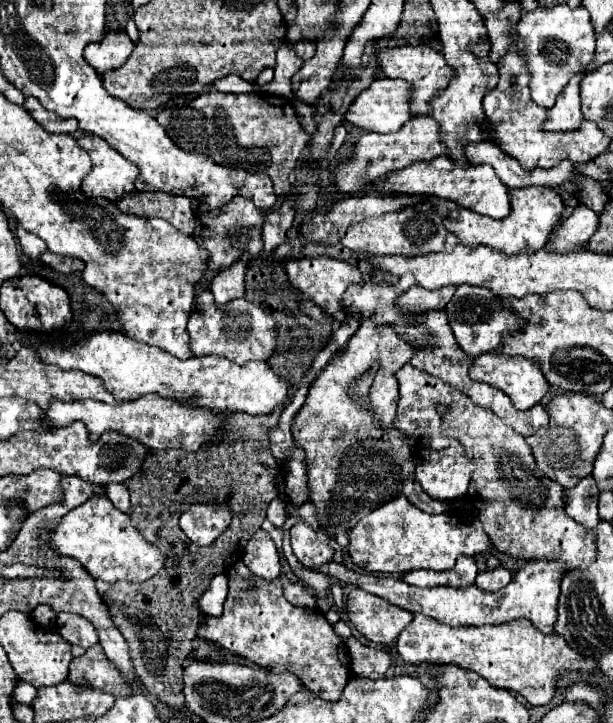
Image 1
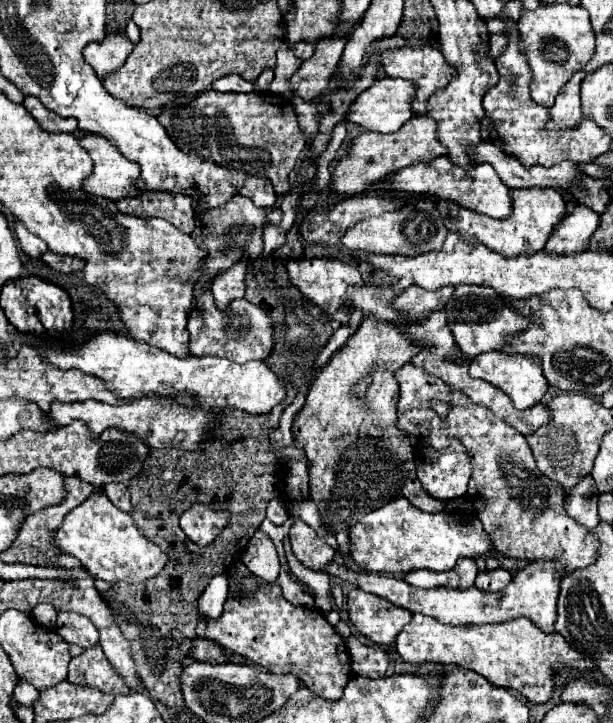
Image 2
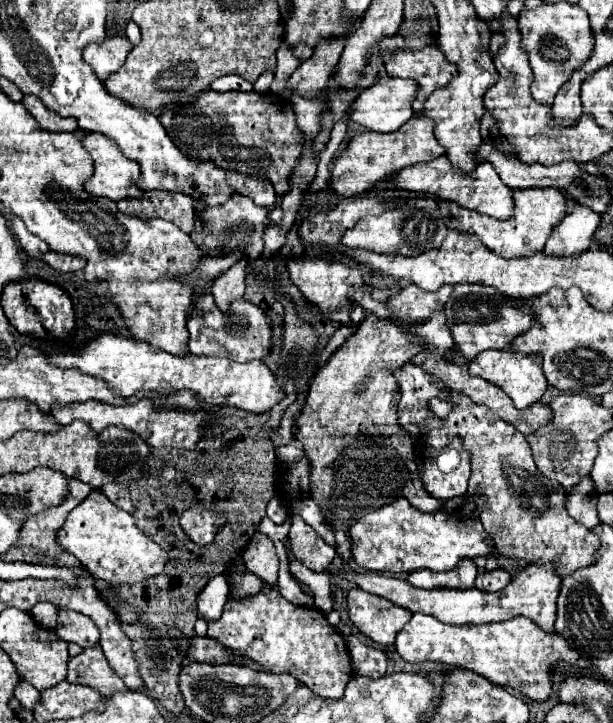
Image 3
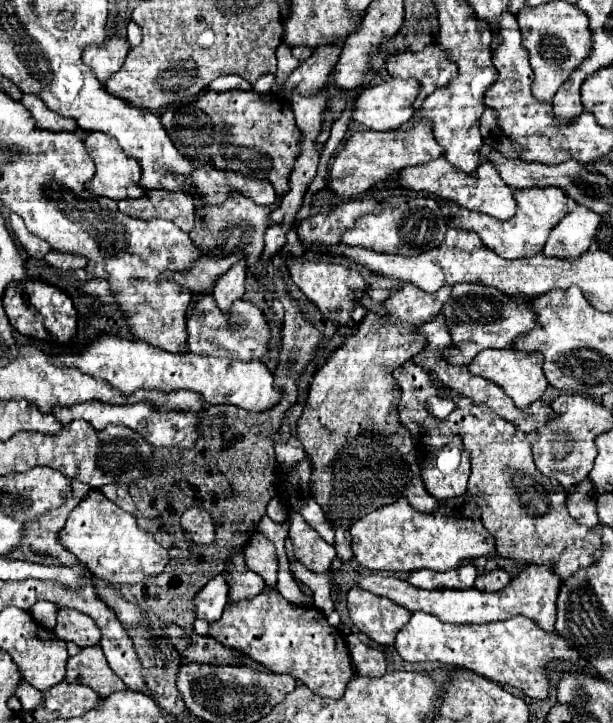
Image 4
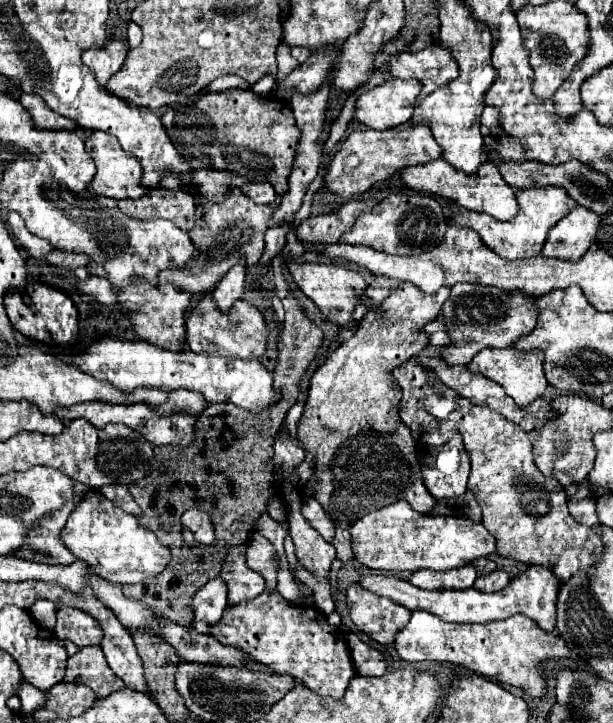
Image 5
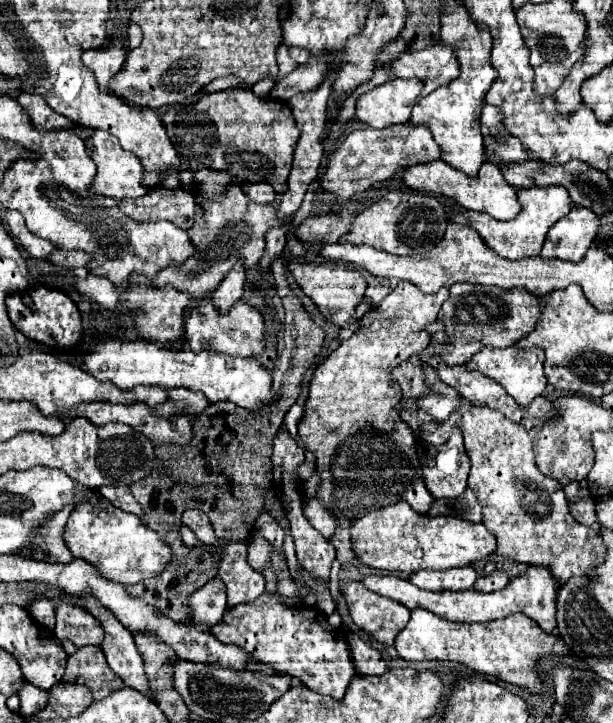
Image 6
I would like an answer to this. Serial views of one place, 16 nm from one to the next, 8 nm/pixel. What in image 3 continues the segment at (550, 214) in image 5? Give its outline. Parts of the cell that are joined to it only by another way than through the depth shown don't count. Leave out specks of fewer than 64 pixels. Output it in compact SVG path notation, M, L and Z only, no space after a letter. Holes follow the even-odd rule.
M528 188L528 190L512 190L512 198L516 200L516 212L508 220L496 220L466 208L450 200L438 200L440 214L444 216L446 228L456 228L458 232L468 232L468 236L476 234L478 240L488 246L490 250L502 254L504 258L518 258L518 256L532 256L544 250L544 244L556 224L566 216L568 200L562 190L558 188Z

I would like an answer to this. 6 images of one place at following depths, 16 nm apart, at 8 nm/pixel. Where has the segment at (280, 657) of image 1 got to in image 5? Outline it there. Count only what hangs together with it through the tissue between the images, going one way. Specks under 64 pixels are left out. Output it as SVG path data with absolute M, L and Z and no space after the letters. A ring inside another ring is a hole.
M264 590L260 596L248 602L228 604L220 622L208 630L224 646L242 648L252 660L266 664L278 674L290 674L320 696L340 698L352 680L354 666L342 638L344 632L326 622L326 614L316 606L288 604L276 590Z

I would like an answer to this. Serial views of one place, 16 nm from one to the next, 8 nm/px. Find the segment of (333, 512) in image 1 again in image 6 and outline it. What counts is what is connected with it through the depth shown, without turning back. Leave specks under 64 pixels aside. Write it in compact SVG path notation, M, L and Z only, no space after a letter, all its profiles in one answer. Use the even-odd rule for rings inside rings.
M404 280L398 282L398 286L392 288L376 310L368 310L364 314L360 328L352 334L352 338L342 340L312 376L304 416L298 422L298 436L304 448L316 456L316 474L320 476L316 498L338 522L354 522L360 516L376 508L396 504L398 500L406 500L420 514L426 514L434 504L432 494L422 482L422 466L418 462L412 430L408 424L400 422L400 414L396 410L402 392L392 378L392 370L430 344L430 336L424 328L438 318L448 294L448 288L440 288L436 294L424 294L414 284Z

